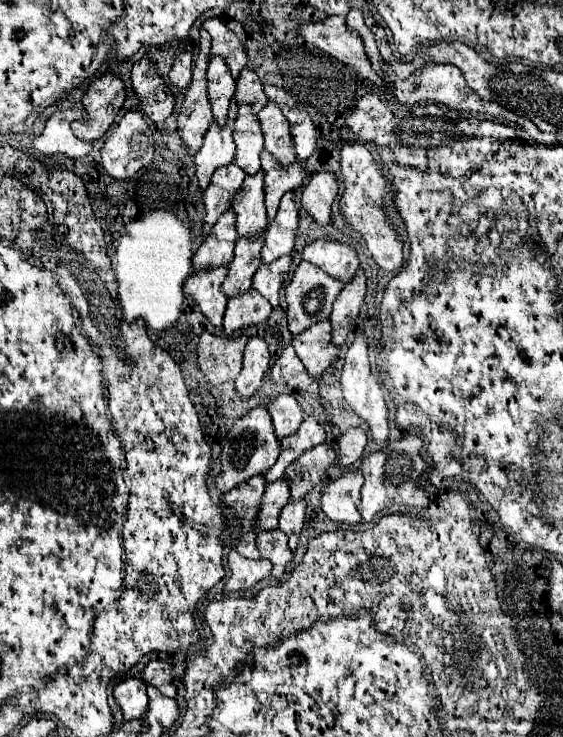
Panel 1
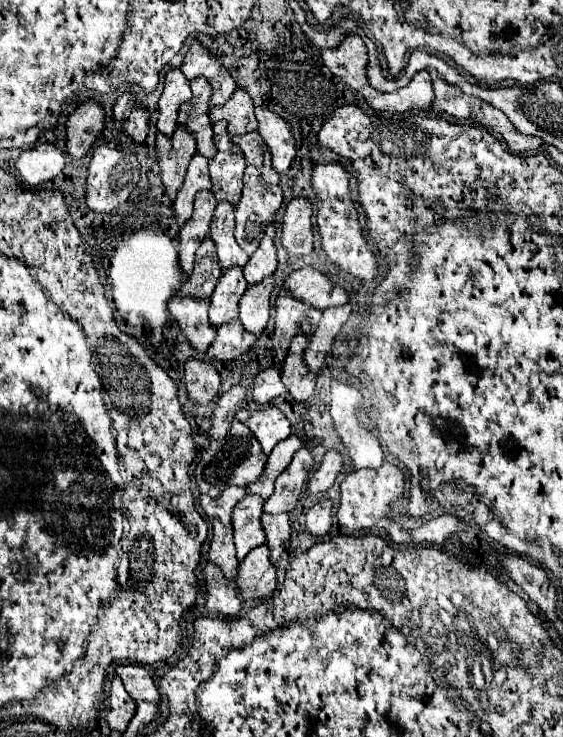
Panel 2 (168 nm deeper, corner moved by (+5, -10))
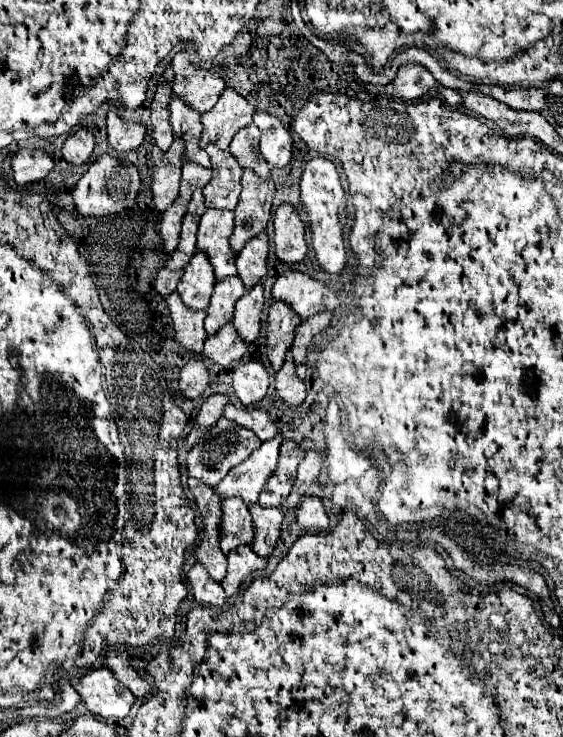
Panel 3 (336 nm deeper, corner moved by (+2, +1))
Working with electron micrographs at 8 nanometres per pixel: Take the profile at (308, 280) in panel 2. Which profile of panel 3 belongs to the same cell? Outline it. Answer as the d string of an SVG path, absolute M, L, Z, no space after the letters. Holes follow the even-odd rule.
M290 270L276 280L272 286L272 300L286 302L290 308L302 318L308 320L310 316L334 310L338 306L338 294L328 290L322 282L310 278L308 274Z

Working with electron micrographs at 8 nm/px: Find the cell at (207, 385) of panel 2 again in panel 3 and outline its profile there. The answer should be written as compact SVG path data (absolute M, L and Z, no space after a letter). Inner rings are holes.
M192 358L178 376L178 384L180 384L180 392L186 398L200 398L208 386L208 370L202 364L202 360Z

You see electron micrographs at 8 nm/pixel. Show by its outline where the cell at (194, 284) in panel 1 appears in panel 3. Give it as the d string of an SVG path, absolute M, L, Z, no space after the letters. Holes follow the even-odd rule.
M178 292L170 294L166 298L166 304L170 308L170 318L174 326L174 340L184 346L192 354L200 354L204 340L206 340L206 330L204 330L204 316L206 312L194 312L188 306L182 304Z

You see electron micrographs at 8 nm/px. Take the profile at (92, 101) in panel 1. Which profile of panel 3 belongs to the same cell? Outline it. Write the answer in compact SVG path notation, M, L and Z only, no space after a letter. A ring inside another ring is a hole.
M80 128L64 142L62 158L74 166L80 166L90 160L92 150L94 150L94 136L86 128Z

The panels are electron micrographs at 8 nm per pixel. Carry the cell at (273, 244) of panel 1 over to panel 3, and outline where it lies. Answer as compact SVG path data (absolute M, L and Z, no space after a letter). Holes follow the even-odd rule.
M262 232L262 234L254 236L252 240L248 240L246 246L236 254L238 278L242 280L246 290L256 286L264 278L264 274L268 272L266 256L268 256L266 232Z

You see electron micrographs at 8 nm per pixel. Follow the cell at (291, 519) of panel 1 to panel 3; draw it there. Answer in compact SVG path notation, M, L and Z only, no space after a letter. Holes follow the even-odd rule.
M252 504L250 514L254 520L254 544L250 544L250 548L254 548L258 556L268 558L276 546L276 540L280 538L280 524L284 518L282 510Z

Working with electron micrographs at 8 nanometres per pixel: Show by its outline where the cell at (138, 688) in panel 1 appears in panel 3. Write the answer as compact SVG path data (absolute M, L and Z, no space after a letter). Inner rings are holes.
M98 668L84 674L82 678L74 678L72 686L82 696L88 710L94 716L102 716L104 720L126 718L134 704L132 692L118 684L118 680L106 668Z

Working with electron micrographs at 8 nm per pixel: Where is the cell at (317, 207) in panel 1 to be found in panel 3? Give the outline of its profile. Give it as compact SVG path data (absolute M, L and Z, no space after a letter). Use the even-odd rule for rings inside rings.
M284 204L274 212L274 254L282 264L296 264L306 254L304 222L298 212Z

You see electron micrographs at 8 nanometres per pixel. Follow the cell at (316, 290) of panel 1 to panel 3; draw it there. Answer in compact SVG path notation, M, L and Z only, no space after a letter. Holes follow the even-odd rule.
M274 302L266 318L266 356L274 370L280 370L284 356L292 344L292 336L300 318L284 302Z

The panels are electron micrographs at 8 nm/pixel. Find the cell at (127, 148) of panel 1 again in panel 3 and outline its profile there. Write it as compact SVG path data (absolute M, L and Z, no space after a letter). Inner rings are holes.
M104 154L94 164L90 164L88 172L78 180L72 198L74 206L82 216L116 216L128 208L132 208L140 188L140 176L136 166L122 166L120 160Z

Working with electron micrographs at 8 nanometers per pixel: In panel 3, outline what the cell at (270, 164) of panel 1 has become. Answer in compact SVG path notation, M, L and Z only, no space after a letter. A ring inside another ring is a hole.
M246 170L242 174L240 184L242 194L234 210L234 232L230 236L232 252L242 250L250 238L264 232L272 214L272 198L274 198L272 180L262 180L252 170Z

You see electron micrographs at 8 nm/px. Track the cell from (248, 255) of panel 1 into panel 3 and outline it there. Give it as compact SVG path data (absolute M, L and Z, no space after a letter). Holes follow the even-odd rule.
M230 276L214 286L210 306L206 308L206 332L208 336L214 336L224 324L232 320L234 304L244 294L244 284L238 280L238 276Z

